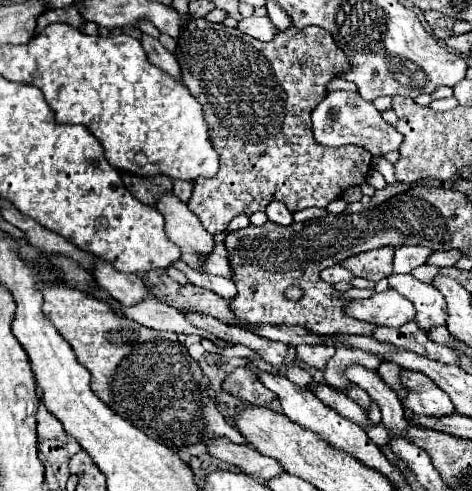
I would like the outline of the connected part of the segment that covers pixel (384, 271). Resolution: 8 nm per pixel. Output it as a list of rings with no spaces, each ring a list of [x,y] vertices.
[[[383,246],[375,250],[367,250],[355,256],[349,256],[343,266],[351,270],[355,276],[379,282],[381,278],[387,278],[387,274],[393,272],[393,248]]]

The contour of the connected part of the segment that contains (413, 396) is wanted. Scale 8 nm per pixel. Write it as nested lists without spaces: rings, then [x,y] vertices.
[[[401,370],[401,382],[409,390],[403,404],[409,410],[413,410],[417,416],[443,418],[443,416],[455,414],[455,406],[451,398],[423,372]]]

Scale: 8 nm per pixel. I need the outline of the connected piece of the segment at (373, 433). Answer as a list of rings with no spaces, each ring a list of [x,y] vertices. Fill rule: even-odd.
[[[377,424],[375,428],[367,428],[367,436],[371,438],[371,441],[375,442],[379,448],[387,444],[387,430],[383,430],[383,424]]]

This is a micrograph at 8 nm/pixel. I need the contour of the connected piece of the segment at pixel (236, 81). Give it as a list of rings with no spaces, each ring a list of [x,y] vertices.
[[[195,18],[181,30],[175,56],[185,86],[203,104],[211,144],[221,160],[217,176],[197,178],[193,182],[193,196],[187,204],[207,232],[225,232],[233,216],[239,212],[253,214],[265,210],[273,200],[283,202],[291,212],[311,206],[327,208],[327,204],[341,198],[347,188],[365,182],[373,158],[363,146],[345,144],[341,148],[329,148],[317,144],[311,134],[311,112],[325,98],[327,82],[337,74],[351,70],[347,56],[339,50],[327,30],[319,26],[299,30],[291,26],[279,32],[271,42],[259,42],[243,34],[239,28],[227,28],[223,24],[207,22],[205,18]]]

